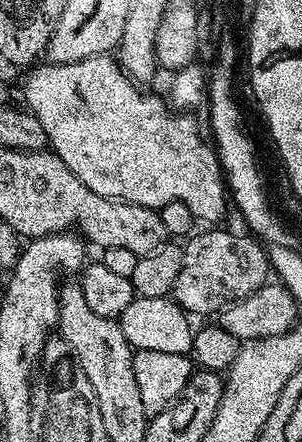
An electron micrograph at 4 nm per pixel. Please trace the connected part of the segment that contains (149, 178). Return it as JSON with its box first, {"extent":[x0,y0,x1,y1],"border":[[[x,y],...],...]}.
{"extent":[23,55,229,222],"border":[[[111,55],[64,65],[43,63],[35,68],[39,67],[23,85],[26,108],[45,127],[50,152],[60,157],[89,191],[156,211],[180,201],[200,222],[222,222],[227,205],[229,209],[223,166],[208,138],[206,141],[199,134],[190,112],[172,111],[163,97],[164,102],[142,93]]]}

